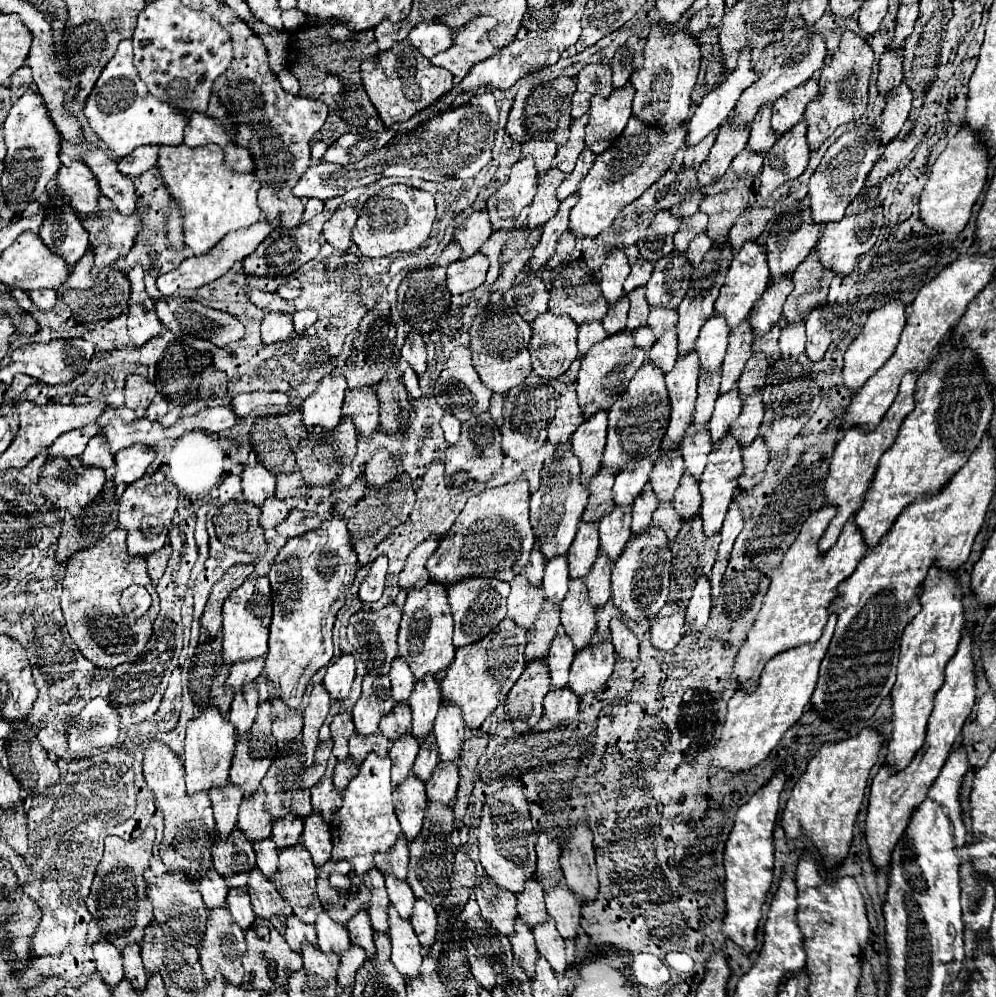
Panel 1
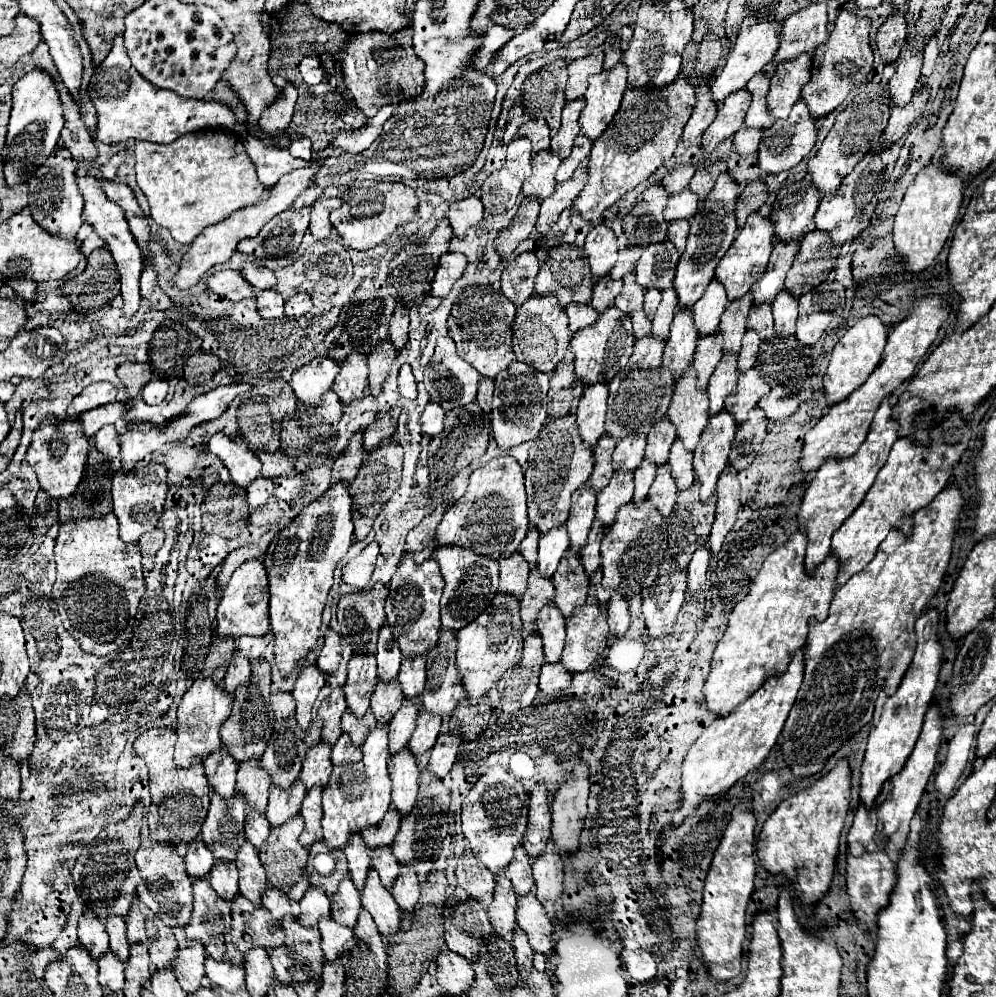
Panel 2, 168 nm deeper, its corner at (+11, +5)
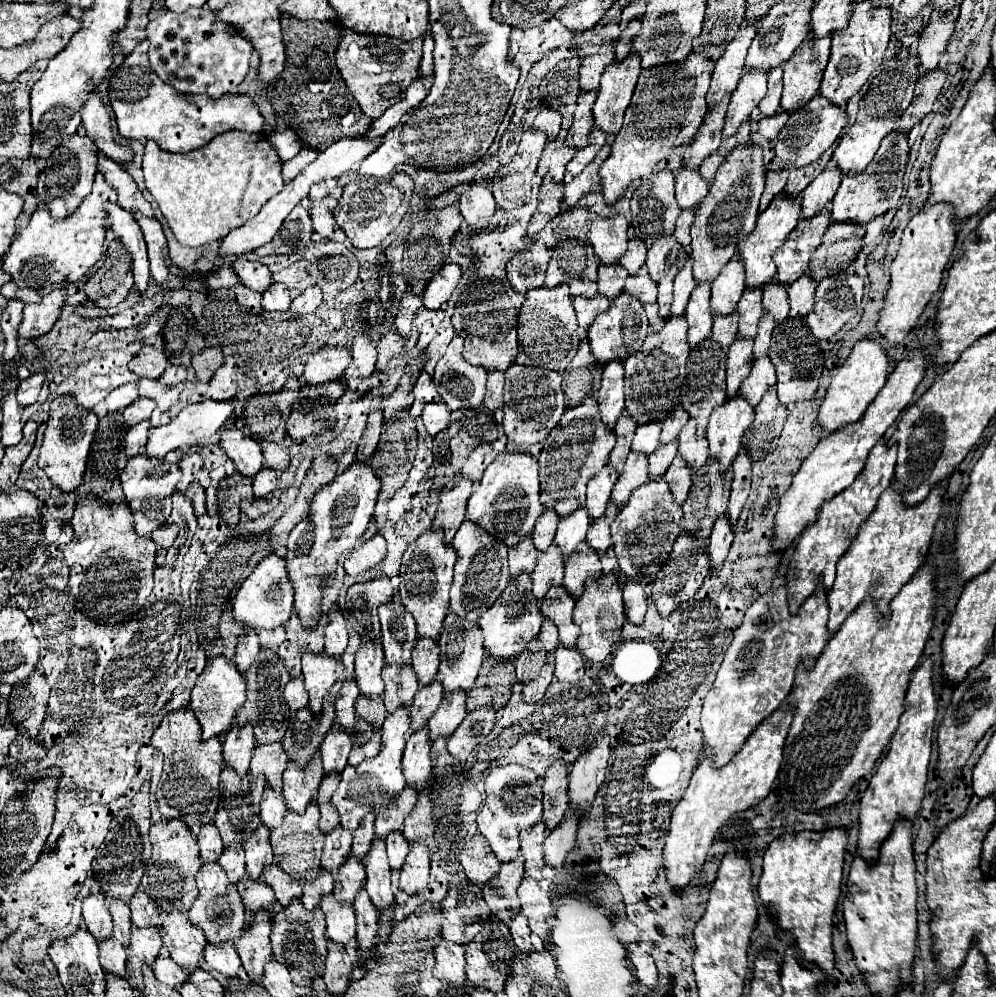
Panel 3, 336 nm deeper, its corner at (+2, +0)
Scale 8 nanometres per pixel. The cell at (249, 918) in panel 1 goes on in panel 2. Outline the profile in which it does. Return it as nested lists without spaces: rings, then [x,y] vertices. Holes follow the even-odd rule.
[[[216,861],[210,871],[210,883],[220,897],[232,901],[238,893],[238,871],[234,861]]]

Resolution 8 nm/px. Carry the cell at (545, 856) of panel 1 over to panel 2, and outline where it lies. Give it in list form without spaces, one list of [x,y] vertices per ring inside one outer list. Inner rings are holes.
[[[538,785],[530,793],[530,813],[528,813],[528,827],[524,831],[522,847],[530,853],[542,853],[544,845],[550,839],[550,795],[544,785]]]

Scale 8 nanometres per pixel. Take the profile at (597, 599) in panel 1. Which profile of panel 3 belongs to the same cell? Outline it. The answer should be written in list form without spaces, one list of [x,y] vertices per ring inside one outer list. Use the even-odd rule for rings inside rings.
[[[607,504],[607,510],[605,510],[605,514],[599,518],[599,520],[595,520],[593,524],[591,524],[591,528],[589,528],[589,534],[587,534],[587,542],[597,550],[597,554],[601,554],[601,556],[605,556],[607,554],[607,550],[609,550],[609,546],[611,546],[611,536],[609,536],[609,526],[611,526],[611,522],[615,520],[615,516],[617,516],[617,512],[619,512],[619,508],[615,506],[615,504]]]

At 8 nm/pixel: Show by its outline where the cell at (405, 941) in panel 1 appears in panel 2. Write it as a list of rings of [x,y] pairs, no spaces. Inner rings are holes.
[[[370,869],[370,873],[368,873],[366,885],[364,885],[360,897],[362,897],[364,909],[370,911],[370,915],[374,917],[374,923],[376,923],[380,935],[384,939],[394,935],[398,931],[400,911],[398,911],[398,905],[396,905],[392,893],[382,885],[382,881],[374,869]]]

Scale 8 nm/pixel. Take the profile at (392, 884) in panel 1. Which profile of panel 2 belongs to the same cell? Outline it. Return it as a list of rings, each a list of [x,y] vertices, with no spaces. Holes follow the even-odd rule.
[[[376,847],[372,855],[372,867],[378,871],[382,883],[388,887],[396,879],[396,873],[400,873],[400,865],[392,853],[390,847]]]

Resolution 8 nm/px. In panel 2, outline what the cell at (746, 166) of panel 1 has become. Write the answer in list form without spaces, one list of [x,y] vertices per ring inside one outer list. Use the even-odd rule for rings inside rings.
[[[742,127],[734,135],[734,149],[740,155],[756,153],[760,139],[762,139],[762,129],[760,127]]]

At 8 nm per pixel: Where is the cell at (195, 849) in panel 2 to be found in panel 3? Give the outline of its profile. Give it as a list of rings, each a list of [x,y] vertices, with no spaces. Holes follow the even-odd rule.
[[[213,822],[201,826],[197,842],[201,848],[201,860],[203,862],[217,862],[217,858],[223,852],[223,844],[221,844],[221,836],[217,834],[217,828],[213,826]]]

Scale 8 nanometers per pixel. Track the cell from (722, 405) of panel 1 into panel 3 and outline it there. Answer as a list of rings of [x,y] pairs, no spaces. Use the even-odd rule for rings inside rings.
[[[737,338],[727,354],[727,398],[737,396],[741,382],[749,376],[753,364],[753,342]]]

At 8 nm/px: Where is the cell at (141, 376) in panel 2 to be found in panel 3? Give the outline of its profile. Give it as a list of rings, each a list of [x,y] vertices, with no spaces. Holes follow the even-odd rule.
[[[143,348],[129,362],[129,370],[133,370],[133,374],[137,378],[153,378],[153,380],[157,380],[163,374],[165,368],[167,368],[167,358],[165,358],[161,348]]]

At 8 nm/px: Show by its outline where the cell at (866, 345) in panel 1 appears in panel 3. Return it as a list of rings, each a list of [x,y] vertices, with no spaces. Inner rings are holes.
[[[863,338],[863,340],[855,342],[849,358],[843,362],[837,376],[831,380],[831,384],[827,388],[827,396],[823,398],[823,404],[819,408],[817,420],[825,428],[825,432],[835,432],[835,430],[843,428],[845,424],[857,422],[863,416],[867,406],[873,402],[877,392],[887,382],[887,368],[889,368],[889,356],[877,340]]]

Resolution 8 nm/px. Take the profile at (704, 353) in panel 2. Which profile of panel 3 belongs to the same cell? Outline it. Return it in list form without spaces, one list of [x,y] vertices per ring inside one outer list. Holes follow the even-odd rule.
[[[733,312],[729,316],[715,316],[713,318],[711,340],[717,342],[723,350],[729,350],[729,346],[737,338],[737,320],[739,320],[737,312]]]

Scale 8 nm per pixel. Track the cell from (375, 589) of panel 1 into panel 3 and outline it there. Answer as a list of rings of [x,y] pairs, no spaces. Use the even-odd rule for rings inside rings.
[[[375,536],[373,540],[361,544],[357,550],[353,550],[347,556],[343,568],[345,568],[345,572],[349,576],[357,578],[363,572],[375,568],[385,558],[385,554],[387,554],[387,542],[385,542],[385,538],[383,536]]]

